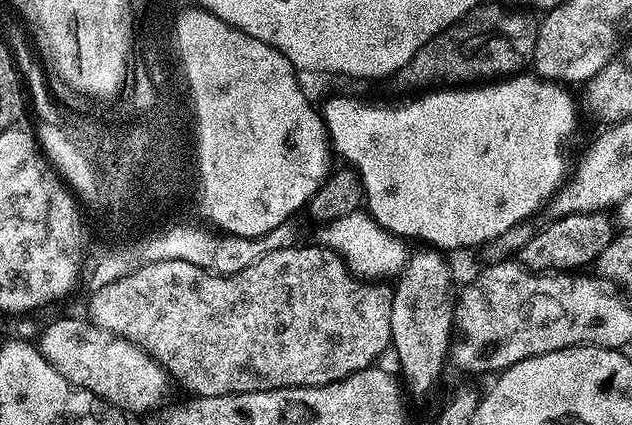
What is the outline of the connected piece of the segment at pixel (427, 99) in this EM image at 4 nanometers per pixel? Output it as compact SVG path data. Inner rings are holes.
M516 75L514 77L509 77L506 79L500 79L498 81L493 81L490 83L479 83L474 87L439 87L434 91L424 92L422 95L415 95L412 101L407 101L404 105L370 105L367 101L358 101L355 97L335 97L331 102L328 103L327 106L322 106L321 112L323 115L323 124L327 126L327 131L329 134L330 144L333 146L334 152L336 154L339 153L344 157L344 162L352 163L361 176L361 180L363 183L363 192L365 194L365 205L369 210L371 217L374 218L379 225L388 229L389 232L394 233L395 236L401 237L404 239L412 239L411 237L417 237L419 239L423 239L425 243L434 245L438 250L448 251L447 249L471 249L476 245L476 247L482 247L487 244L488 241L491 241L494 237L499 237L505 231L512 228L512 226L520 224L524 222L527 217L531 216L543 203L550 202L551 198L555 196L556 190L559 189L559 186L563 184L565 180L565 172L563 173L563 153L559 148L563 145L563 140L566 139L567 136L570 135L571 132L575 129L575 105L577 109L577 101L570 97L569 94L566 93L564 86L562 84L553 82L553 81L545 81L542 77L538 75L530 75L531 77L527 77L528 75Z

